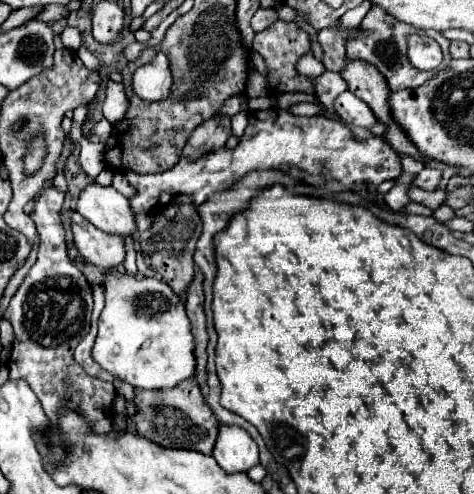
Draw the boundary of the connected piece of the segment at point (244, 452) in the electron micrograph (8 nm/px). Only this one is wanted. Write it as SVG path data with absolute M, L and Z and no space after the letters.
M218 424L218 438L212 456L228 474L246 472L258 464L258 446L244 428Z

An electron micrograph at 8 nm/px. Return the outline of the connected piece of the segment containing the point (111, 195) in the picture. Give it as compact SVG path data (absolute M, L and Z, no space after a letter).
M88 184L80 198L78 198L78 208L76 208L86 220L90 220L96 228L100 228L106 234L116 234L116 236L134 236L136 232L136 214L130 208L130 200L124 198L116 188L108 186L102 188L98 184Z

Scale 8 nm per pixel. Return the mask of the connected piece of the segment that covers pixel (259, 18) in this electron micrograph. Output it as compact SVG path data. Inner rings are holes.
M260 8L254 16L252 16L252 20L250 20L250 26L252 26L252 30L254 32L260 32L260 30L264 30L264 28L268 28L270 24L274 24L278 20L278 14L276 14L276 10L272 10L272 8Z

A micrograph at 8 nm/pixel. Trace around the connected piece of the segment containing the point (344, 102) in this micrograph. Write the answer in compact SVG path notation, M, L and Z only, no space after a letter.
M346 90L344 94L340 94L334 100L334 112L342 120L356 124L356 126L362 126L362 128L370 128L372 124L376 124L376 118L372 116L372 110L368 108L368 104L358 100L350 90Z

